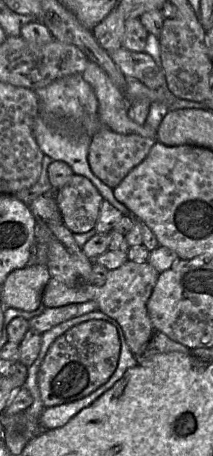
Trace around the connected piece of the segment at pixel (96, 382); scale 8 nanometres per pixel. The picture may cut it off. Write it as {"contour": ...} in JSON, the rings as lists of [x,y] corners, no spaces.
{"contour":[[[88,320],[59,336],[47,351],[38,373],[45,408],[80,400],[105,384],[117,368],[121,342],[116,327],[104,320]]]}

